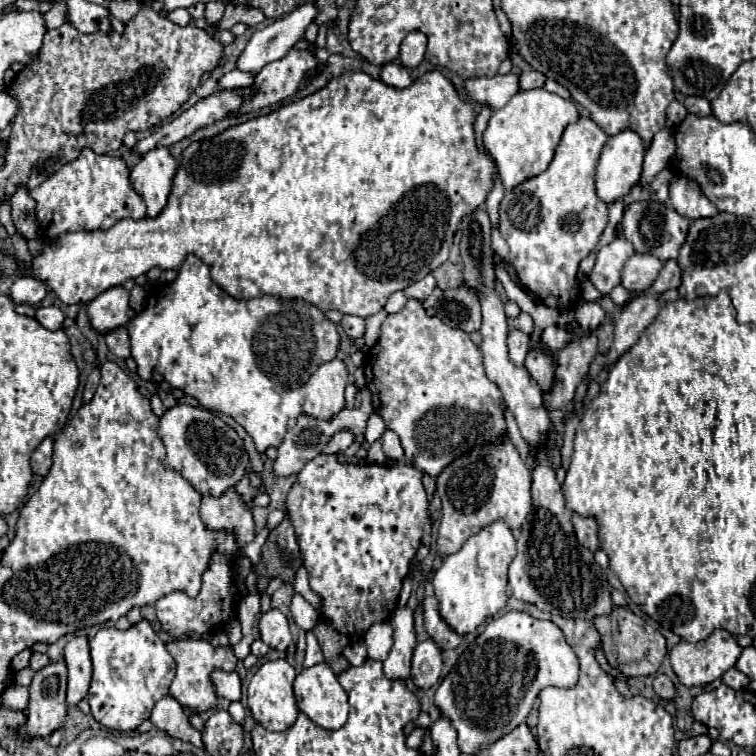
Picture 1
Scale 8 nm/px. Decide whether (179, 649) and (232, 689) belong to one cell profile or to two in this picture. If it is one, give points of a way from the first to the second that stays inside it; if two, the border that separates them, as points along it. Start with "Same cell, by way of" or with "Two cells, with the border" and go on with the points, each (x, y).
Two cells, with the border (218, 697), (216, 695), (216, 692), (214, 691), (213, 683), (211, 682), (210, 673), (215, 668), (222, 668), (226, 671), (236, 669)

